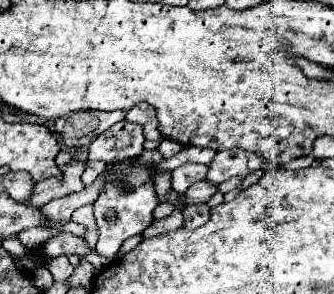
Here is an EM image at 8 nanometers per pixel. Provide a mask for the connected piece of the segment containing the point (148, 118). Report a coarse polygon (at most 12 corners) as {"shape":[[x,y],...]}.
{"shape":[[137,103],[125,121],[139,123],[149,141],[161,141],[155,109]]}

